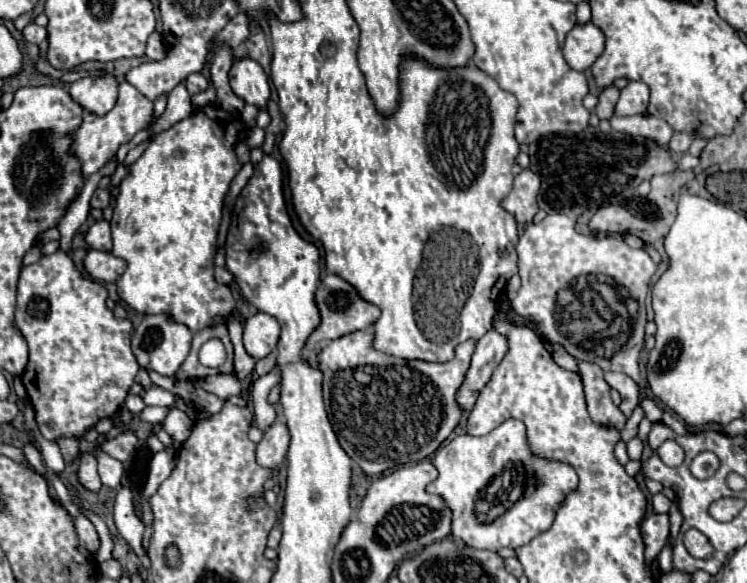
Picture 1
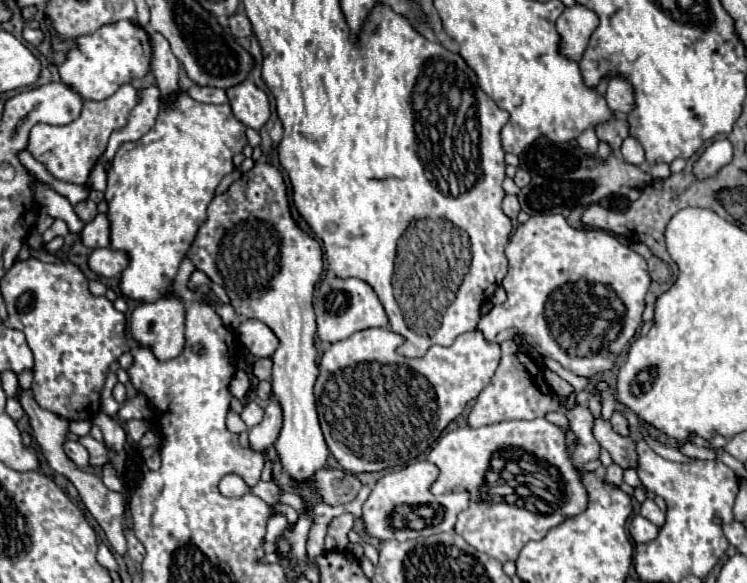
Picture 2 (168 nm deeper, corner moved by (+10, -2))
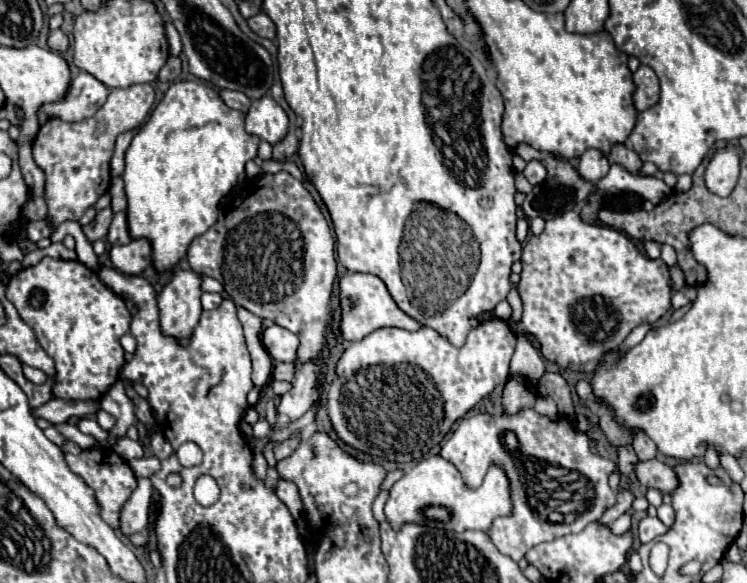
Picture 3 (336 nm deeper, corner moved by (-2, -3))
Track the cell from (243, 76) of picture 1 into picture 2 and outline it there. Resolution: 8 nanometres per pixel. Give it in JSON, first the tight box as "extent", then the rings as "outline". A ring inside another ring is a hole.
{"extent":[226,81,270,131],"outline":[[[244,81],[236,87],[230,87],[226,93],[228,93],[234,117],[246,127],[260,131],[264,123],[270,119],[268,97],[252,81]]]}

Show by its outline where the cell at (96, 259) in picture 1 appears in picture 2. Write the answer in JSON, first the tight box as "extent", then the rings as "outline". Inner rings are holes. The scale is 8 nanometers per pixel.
{"extent":[88,249,128,277],"outline":[[[94,249],[88,265],[94,273],[102,277],[116,277],[128,267],[128,255],[124,251],[114,251],[114,249]]]}

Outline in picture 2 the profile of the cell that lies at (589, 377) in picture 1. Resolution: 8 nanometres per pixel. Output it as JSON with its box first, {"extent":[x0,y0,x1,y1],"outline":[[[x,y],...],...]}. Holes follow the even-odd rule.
{"extent":[594,419,638,469],"outline":[[[596,419],[594,423],[594,435],[598,439],[598,443],[610,451],[612,459],[616,465],[620,465],[622,469],[636,469],[638,467],[638,453],[636,453],[636,443],[628,437],[616,435],[616,431],[612,431],[612,425],[604,419]]]}

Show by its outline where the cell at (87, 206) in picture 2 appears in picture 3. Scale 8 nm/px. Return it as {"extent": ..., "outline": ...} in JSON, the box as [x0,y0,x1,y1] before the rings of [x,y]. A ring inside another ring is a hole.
{"extent":[82,208,114,242],"outline":[[[110,208],[100,210],[100,212],[96,214],[96,218],[94,218],[88,226],[82,226],[82,230],[84,230],[86,238],[88,238],[90,242],[106,238],[108,228],[110,228],[110,222],[112,222],[112,216],[114,216],[114,214],[112,214],[112,210],[110,210]]]}

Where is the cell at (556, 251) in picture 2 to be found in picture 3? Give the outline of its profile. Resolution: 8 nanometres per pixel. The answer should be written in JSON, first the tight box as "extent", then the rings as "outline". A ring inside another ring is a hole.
{"extent":[508,212,672,374],"outline":[[[566,212],[556,220],[548,220],[542,234],[532,234],[522,246],[520,262],[524,268],[518,292],[524,312],[518,322],[508,320],[508,326],[516,336],[534,334],[542,346],[542,356],[556,362],[560,368],[592,374],[598,368],[600,358],[606,352],[616,350],[636,326],[654,324],[670,310],[672,280],[664,260],[650,260],[638,252],[628,234],[608,226],[586,224],[576,212]]]}

